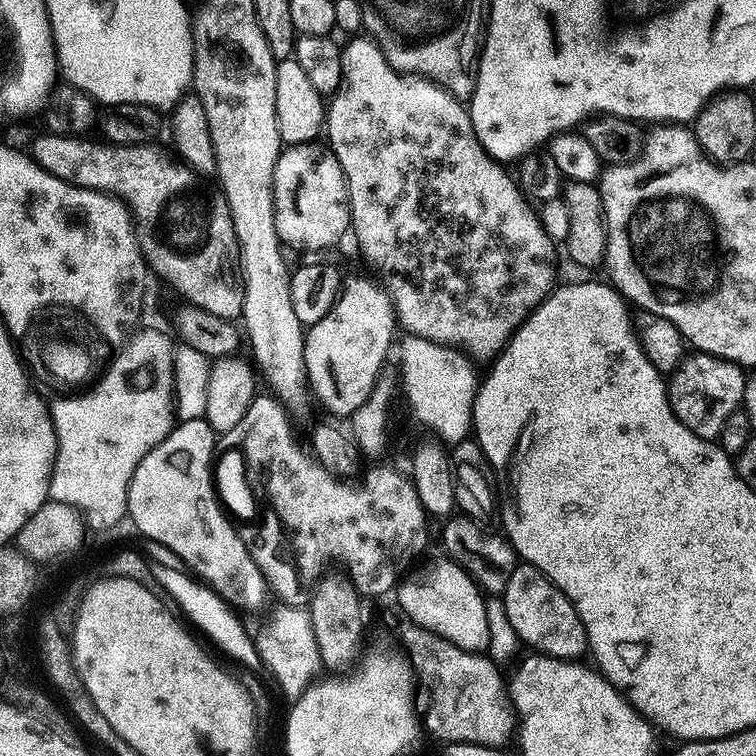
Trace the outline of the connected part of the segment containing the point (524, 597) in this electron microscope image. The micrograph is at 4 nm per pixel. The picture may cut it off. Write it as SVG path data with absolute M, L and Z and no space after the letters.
M523 562L516 565L516 567L513 568L511 572L507 573L505 580L506 580L506 584L505 586L504 584L502 586L502 592L504 588L504 594L502 595L501 593L500 601L504 609L506 610L506 616L510 621L510 626L514 627L517 639L523 645L524 643L526 643L530 647L532 647L529 649L532 649L533 651L536 651L537 653L540 653L541 655L558 657L560 660L579 659L580 657L583 657L583 655L585 655L585 652L587 651L588 639L586 638L585 627L582 624L582 620L578 616L577 611L574 610L573 604L566 598L564 594L562 594L560 590L558 590L555 586L553 586L551 580L548 580L547 578L545 578L545 576L539 570L537 570L536 567L532 567L529 564L526 564Z

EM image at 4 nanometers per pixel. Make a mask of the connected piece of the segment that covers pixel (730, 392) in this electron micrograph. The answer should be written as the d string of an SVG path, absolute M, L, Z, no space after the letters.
M705 352L685 355L667 381L668 401L674 414L698 438L715 441L744 402L745 369Z

